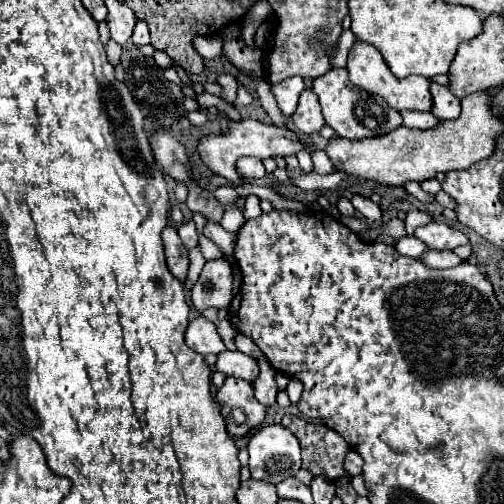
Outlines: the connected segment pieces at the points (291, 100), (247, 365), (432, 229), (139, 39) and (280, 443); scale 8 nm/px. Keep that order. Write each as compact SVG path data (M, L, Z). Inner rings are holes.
M292 76L292 78L286 78L282 82L270 84L270 90L272 90L282 114L292 116L296 112L300 92L304 90L304 82L302 82L300 76Z
M226 350L218 354L216 370L220 370L226 376L236 376L236 378L254 382L258 376L258 362L238 350Z
M428 222L426 226L416 228L414 236L426 242L432 250L454 250L468 244L468 236L446 222Z
M138 20L136 28L134 28L134 34L132 34L132 42L136 46L144 46L144 44L150 44L150 32L148 32L148 26L144 20Z
M280 424L260 428L248 440L248 452L248 468L254 480L272 480L272 484L278 484L290 476L296 476L300 470L298 438Z

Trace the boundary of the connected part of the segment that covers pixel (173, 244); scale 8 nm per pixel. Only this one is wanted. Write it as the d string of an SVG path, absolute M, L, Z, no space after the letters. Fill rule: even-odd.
M166 226L162 230L162 240L164 240L164 250L166 250L166 262L170 272L184 282L188 274L188 250L184 248L178 232L174 226Z

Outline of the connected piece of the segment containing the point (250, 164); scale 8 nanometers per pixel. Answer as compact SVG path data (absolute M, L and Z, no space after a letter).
M242 158L242 160L238 160L236 168L238 168L238 172L240 172L242 176L248 176L248 178L264 178L264 176L266 176L266 170L264 170L262 160Z

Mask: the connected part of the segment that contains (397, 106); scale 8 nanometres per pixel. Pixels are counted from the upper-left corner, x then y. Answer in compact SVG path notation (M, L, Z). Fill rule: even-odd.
M354 44L348 54L348 74L350 82L358 88L382 96L394 110L418 110L418 112L430 112L432 110L432 94L430 94L430 80L424 76L408 76L404 80L398 80L390 68L386 68L386 62L382 56L378 56L378 50L374 50L372 44Z

